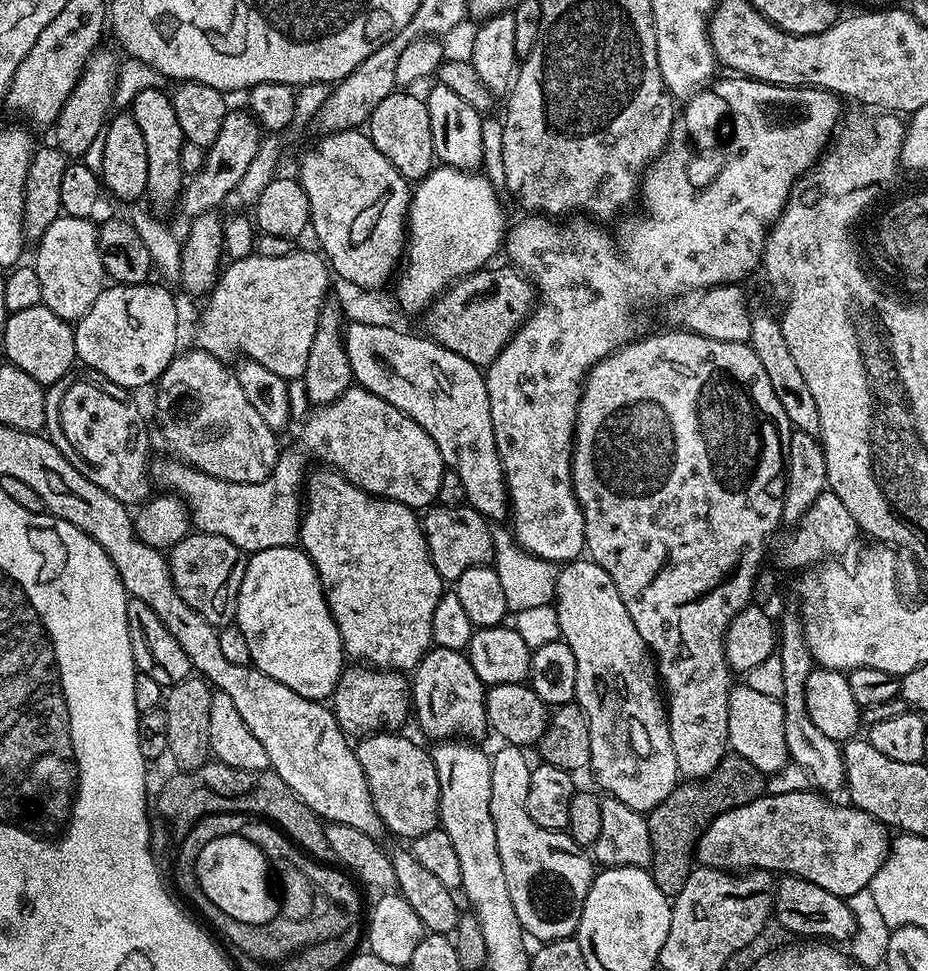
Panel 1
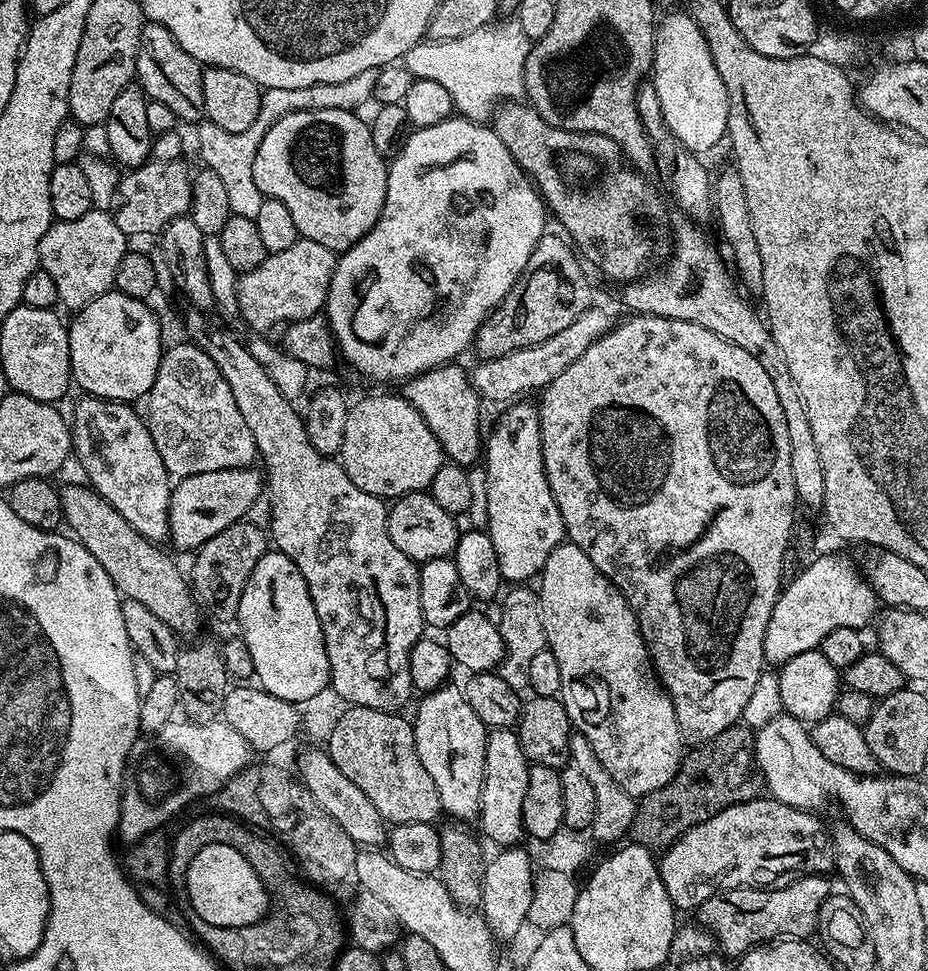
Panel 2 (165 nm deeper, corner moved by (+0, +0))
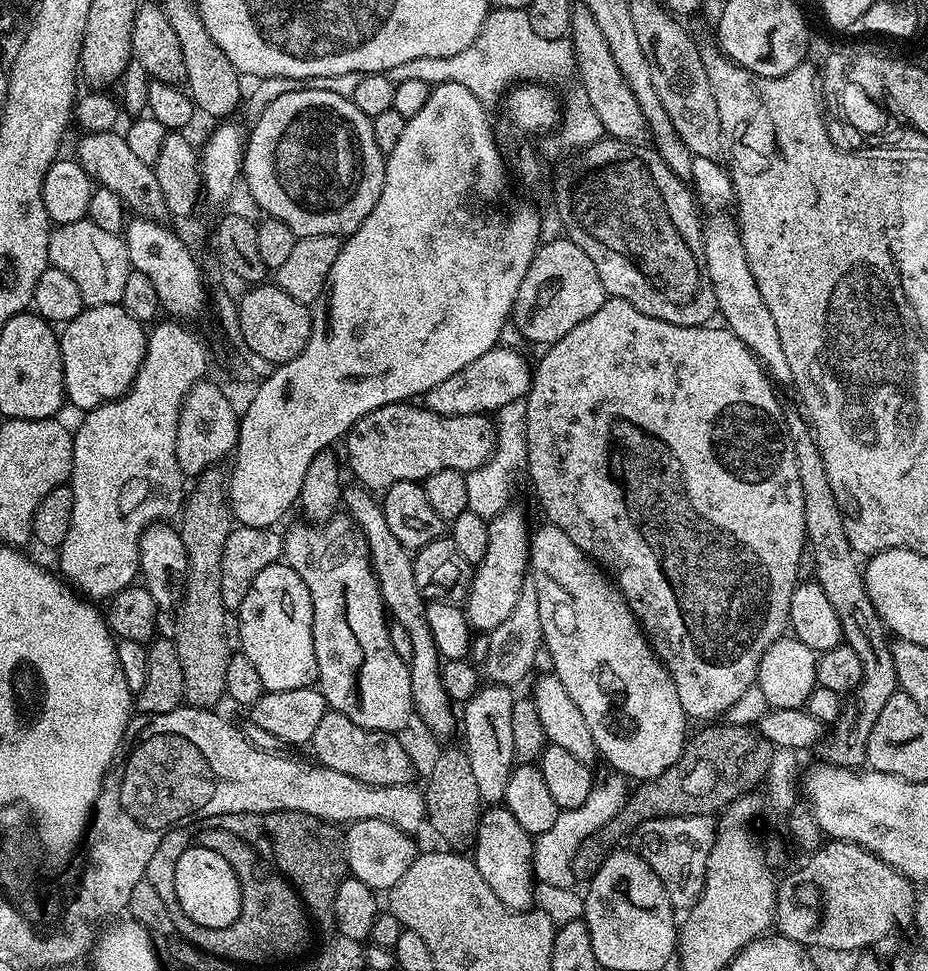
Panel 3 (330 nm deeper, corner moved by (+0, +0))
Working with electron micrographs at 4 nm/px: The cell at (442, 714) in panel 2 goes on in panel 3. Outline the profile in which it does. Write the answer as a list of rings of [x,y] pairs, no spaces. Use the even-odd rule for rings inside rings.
[[[350,486],[343,489],[342,508],[349,518],[356,523],[360,533],[368,543],[368,557],[378,582],[380,597],[387,615],[395,623],[401,624],[410,638],[412,656],[408,660],[410,670],[410,694],[412,707],[418,720],[424,723],[432,735],[437,738],[448,736],[452,727],[457,727],[458,720],[452,717],[453,701],[449,700],[446,690],[442,690],[440,665],[442,657],[438,646],[434,646],[434,638],[430,635],[430,626],[426,626],[426,601],[418,590],[418,582],[414,582],[413,553],[394,538],[390,526],[386,526],[386,514],[381,501],[376,500],[371,491],[363,486]]]

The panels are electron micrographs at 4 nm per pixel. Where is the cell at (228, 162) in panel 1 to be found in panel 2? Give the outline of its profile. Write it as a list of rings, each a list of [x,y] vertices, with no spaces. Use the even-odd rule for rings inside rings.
[[[149,159],[141,168],[125,171],[119,177],[118,203],[114,208],[116,225],[129,238],[159,234],[174,218],[187,216],[192,211],[192,178],[183,159],[158,162]]]

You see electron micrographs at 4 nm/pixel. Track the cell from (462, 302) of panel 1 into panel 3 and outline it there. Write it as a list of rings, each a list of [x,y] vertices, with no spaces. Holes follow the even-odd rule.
[[[567,238],[549,240],[536,249],[530,270],[526,270],[522,286],[518,286],[510,320],[525,341],[533,340],[539,346],[547,346],[558,342],[562,334],[570,334],[578,322],[586,322],[605,299],[606,293],[594,270],[594,262],[586,258],[585,252],[578,250],[578,246]]]

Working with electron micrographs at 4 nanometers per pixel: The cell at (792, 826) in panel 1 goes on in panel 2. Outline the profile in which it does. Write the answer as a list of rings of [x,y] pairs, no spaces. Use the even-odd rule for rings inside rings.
[[[757,798],[745,804],[735,804],[706,822],[686,830],[669,848],[663,849],[658,860],[660,877],[666,886],[666,894],[673,908],[699,909],[702,902],[721,890],[768,886],[779,881],[783,872],[788,874],[828,874],[835,869],[836,859],[832,853],[829,829],[812,810],[786,806],[771,798]]]

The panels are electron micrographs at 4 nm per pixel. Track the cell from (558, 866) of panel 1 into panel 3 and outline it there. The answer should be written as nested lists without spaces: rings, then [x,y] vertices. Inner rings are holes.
[[[489,683],[476,691],[470,699],[463,701],[462,704],[462,708],[464,708],[462,749],[469,758],[481,801],[488,806],[499,805],[503,801],[506,794],[506,782],[510,782],[510,774],[516,764],[514,737],[510,723],[513,699],[514,692],[511,687]]]

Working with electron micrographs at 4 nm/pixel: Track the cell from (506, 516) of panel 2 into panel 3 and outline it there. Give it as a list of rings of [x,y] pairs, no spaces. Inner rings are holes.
[[[509,506],[504,511],[488,520],[490,542],[486,542],[486,554],[480,564],[475,565],[472,574],[472,585],[468,588],[466,597],[466,615],[469,624],[477,633],[489,634],[496,626],[508,618],[518,601],[525,577],[529,575],[528,542],[530,527],[528,520],[515,506]]]

